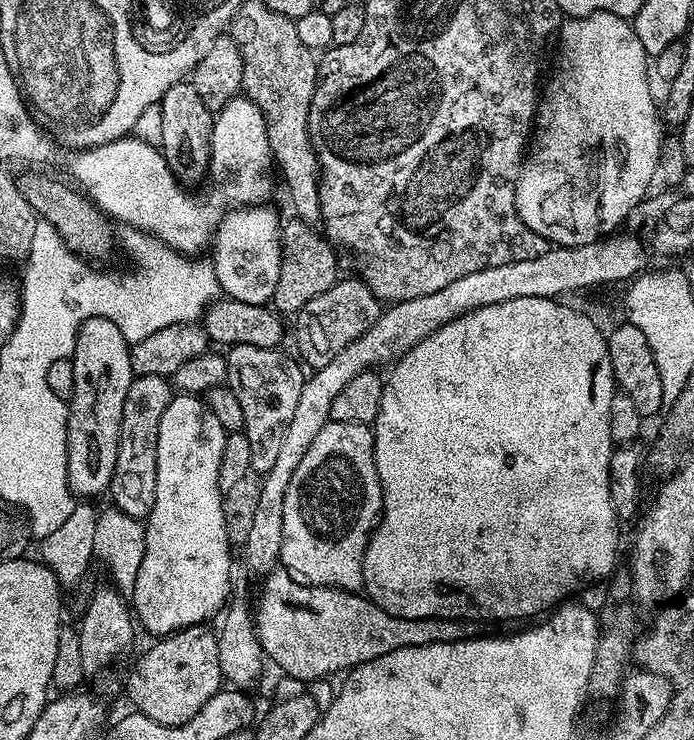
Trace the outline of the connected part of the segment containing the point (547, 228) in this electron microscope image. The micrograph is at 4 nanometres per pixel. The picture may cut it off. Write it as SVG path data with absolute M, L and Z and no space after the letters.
M592 12L589 16L578 16L568 18L561 24L558 41L560 40L560 52L564 57L560 64L564 67L564 73L556 76L548 85L543 85L538 96L538 107L534 121L534 131L530 136L530 147L526 152L526 159L523 161L520 177L516 183L516 209L534 230L534 234L542 234L542 238L548 240L549 245L561 248L573 248L589 244L595 240L602 240L605 236L615 233L619 224L623 225L628 215L639 209L642 201L649 195L648 183L656 176L656 167L660 164L660 128L662 120L658 115L658 104L652 101L652 84L648 81L650 76L650 57L644 52L642 42L638 42L638 34L632 29L631 23L625 17L609 12Z

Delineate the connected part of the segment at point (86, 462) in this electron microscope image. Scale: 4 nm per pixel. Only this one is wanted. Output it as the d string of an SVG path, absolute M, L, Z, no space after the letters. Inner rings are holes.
M90 318L82 322L70 357L74 370L74 390L68 404L68 488L76 498L94 498L90 496L108 492L108 484L114 474L114 462L118 462L122 406L134 375L130 366L131 353L131 347L124 341L120 331L111 327L106 318Z

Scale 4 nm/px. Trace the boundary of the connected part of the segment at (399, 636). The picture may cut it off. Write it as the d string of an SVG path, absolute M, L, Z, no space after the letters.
M273 570L263 577L260 601L254 604L256 634L263 655L281 668L285 677L320 682L335 672L347 673L390 650L467 640L477 635L475 623L446 618L407 620L386 614L367 595L305 584L287 570Z

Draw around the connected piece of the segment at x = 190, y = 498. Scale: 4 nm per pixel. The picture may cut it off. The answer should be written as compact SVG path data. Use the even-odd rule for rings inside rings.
M196 394L173 395L170 406L166 406L166 414L162 414L162 426L158 426L158 490L154 510L144 524L145 554L130 595L130 607L139 627L141 624L152 638L171 636L184 628L203 625L229 603L233 591L232 552L228 549L225 497L218 486L218 466L222 466L225 435L222 422L214 418L207 403Z

